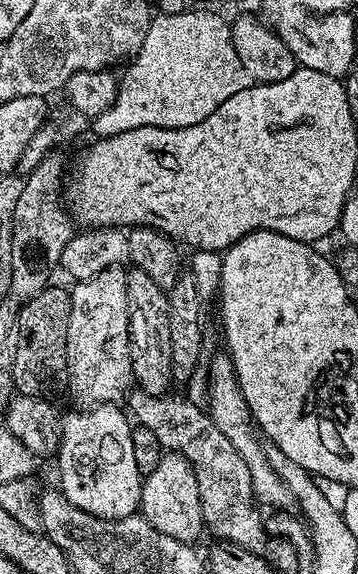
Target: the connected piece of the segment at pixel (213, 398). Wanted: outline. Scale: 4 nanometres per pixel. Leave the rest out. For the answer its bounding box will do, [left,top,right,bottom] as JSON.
[207,359,297,512]

